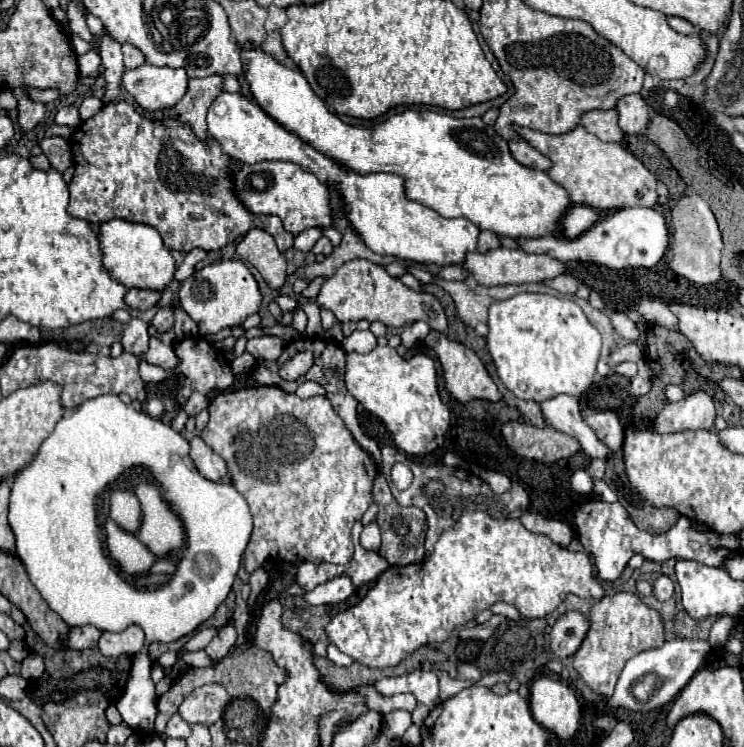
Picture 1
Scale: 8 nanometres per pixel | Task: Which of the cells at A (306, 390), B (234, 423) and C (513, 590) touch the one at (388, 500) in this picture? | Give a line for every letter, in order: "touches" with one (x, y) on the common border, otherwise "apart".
A: apart
B: touches (372, 487)
C: touches (407, 564)

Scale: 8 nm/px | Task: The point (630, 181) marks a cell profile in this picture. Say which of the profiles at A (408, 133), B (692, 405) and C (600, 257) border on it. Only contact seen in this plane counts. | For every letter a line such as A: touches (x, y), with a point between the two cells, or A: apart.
A: touches (561, 187)
B: apart
C: touches (630, 206)

